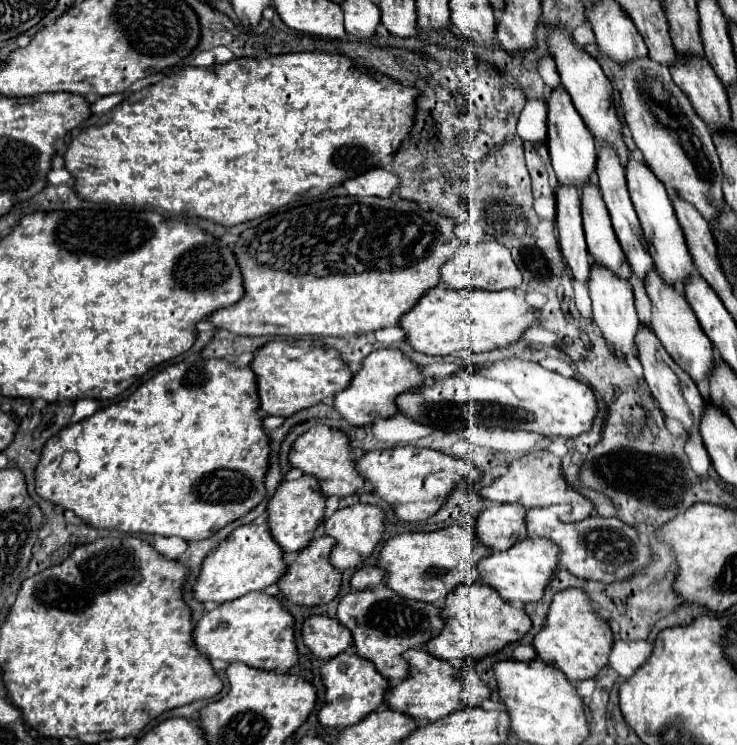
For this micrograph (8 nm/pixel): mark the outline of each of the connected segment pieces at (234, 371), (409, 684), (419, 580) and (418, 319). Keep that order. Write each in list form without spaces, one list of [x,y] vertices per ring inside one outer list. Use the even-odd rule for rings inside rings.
[[[208,359],[208,361],[198,361],[198,363],[168,365],[166,369],[156,373],[152,379],[142,383],[128,399],[102,407],[92,417],[72,423],[64,431],[50,437],[48,445],[44,447],[44,457],[40,459],[40,465],[36,469],[36,493],[46,501],[52,501],[64,509],[74,511],[82,521],[90,523],[96,529],[116,529],[116,531],[126,531],[126,533],[164,535],[164,537],[178,535],[186,541],[198,541],[198,539],[208,539],[218,529],[244,517],[266,497],[264,479],[266,479],[266,471],[268,471],[270,451],[272,451],[270,437],[268,437],[268,433],[262,425],[262,417],[260,417],[258,383],[256,383],[256,375],[250,367],[236,367],[234,363],[230,363],[226,359]]]
[[[412,649],[404,653],[404,659],[408,659],[408,663],[412,665],[412,677],[390,687],[386,703],[390,709],[402,711],[414,717],[418,723],[432,723],[458,709],[478,707],[480,703],[490,699],[490,687],[478,677],[474,669],[452,667],[448,665],[448,661],[442,661],[424,649]],[[416,713],[436,713],[436,715],[416,715]]]
[[[448,527],[434,533],[402,533],[390,539],[378,557],[378,567],[386,571],[386,581],[392,591],[416,601],[442,603],[456,585],[478,581],[478,563],[492,551],[476,537],[472,527]]]
[[[430,289],[418,305],[406,313],[400,327],[408,333],[408,343],[426,355],[452,355],[458,351],[482,353],[516,343],[536,321],[536,309],[522,293],[480,291],[480,289]]]

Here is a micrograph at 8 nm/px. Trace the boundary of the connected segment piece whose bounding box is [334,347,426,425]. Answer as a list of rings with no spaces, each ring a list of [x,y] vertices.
[[[394,347],[376,349],[364,359],[364,365],[354,375],[350,387],[340,391],[340,395],[334,397],[334,407],[346,421],[354,425],[370,425],[374,421],[390,419],[398,415],[396,397],[400,393],[406,393],[412,387],[424,385],[424,381],[426,377],[422,373],[422,367],[416,365],[412,359],[408,359],[400,349],[394,349]]]

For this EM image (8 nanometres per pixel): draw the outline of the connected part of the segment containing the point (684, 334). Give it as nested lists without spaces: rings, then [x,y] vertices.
[[[652,267],[644,277],[644,287],[648,291],[648,297],[652,301],[652,331],[662,341],[666,351],[672,355],[672,359],[694,379],[700,381],[702,377],[708,377],[714,369],[714,349],[712,341],[702,331],[692,307],[688,305],[686,297],[678,293],[672,285],[666,285],[664,277]]]

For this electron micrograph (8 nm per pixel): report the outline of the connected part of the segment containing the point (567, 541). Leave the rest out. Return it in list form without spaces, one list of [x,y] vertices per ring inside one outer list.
[[[542,507],[530,509],[526,515],[528,537],[546,537],[560,545],[560,565],[568,569],[572,575],[582,579],[592,579],[600,583],[614,583],[632,577],[636,571],[644,569],[652,559],[652,549],[648,543],[642,543],[638,531],[632,525],[616,517],[586,517],[576,523],[562,523],[560,521],[562,507]]]

